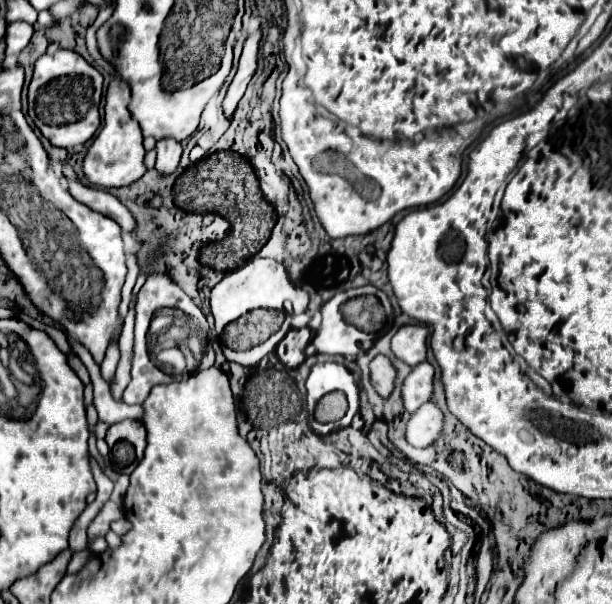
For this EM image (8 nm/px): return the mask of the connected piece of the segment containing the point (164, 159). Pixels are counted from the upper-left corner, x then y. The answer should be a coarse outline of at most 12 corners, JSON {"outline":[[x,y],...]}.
{"outline":[[174,138],[156,144],[156,170],[170,174],[176,170],[182,144]]}

